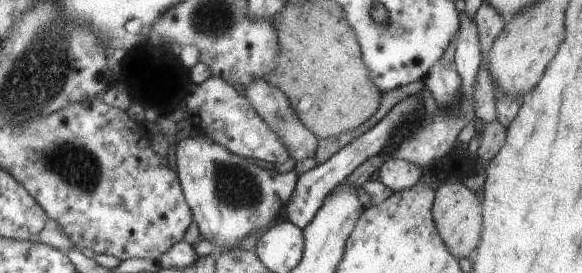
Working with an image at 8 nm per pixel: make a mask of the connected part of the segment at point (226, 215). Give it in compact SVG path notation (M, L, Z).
M183 135L175 146L177 176L193 222L198 225L199 237L216 243L222 247L222 252L242 249L239 243L248 233L261 235L275 220L279 220L299 178L294 170L281 173L275 169L262 169L208 136Z

